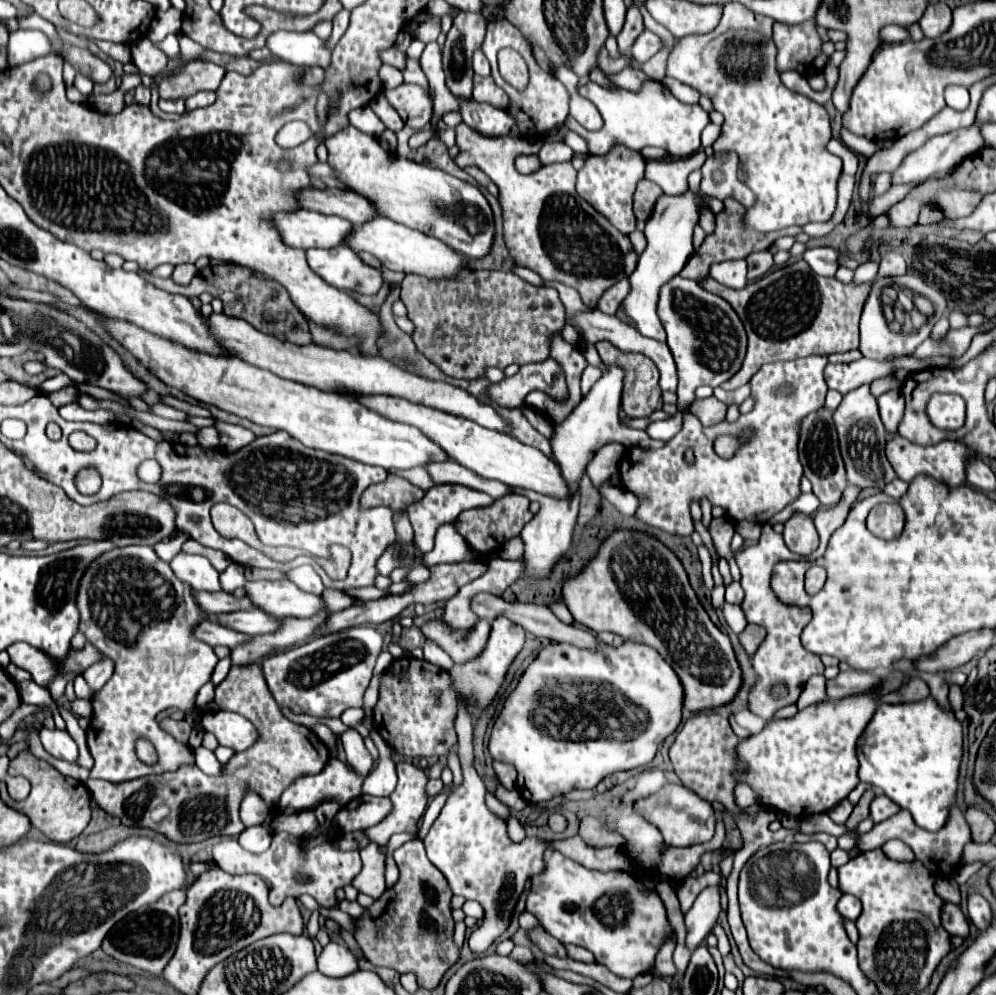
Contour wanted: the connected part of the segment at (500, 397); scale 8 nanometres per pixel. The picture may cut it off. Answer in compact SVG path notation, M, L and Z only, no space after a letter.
M552 357L542 363L522 365L514 377L506 377L502 383L490 385L490 395L500 405L506 407L520 407L526 393L530 391L544 391L556 401L568 399L568 387L562 373L562 367Z

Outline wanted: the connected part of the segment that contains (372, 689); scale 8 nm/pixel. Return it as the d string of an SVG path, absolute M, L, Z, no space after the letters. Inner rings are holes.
M382 673L373 676L368 689L366 689L366 693L364 694L364 709L372 709L376 705L379 697L379 682L381 675Z

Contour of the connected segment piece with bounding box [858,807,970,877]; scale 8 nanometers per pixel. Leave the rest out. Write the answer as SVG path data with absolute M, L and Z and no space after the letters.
M954 807L954 809L950 811L950 821L948 821L940 831L936 831L936 833L926 831L926 829L914 825L914 819L910 817L910 813L906 813L906 811L902 809L902 811L896 813L894 817L882 821L882 823L878 823L878 825L874 825L874 829L872 829L870 833L860 835L858 847L860 847L862 851L878 849L878 847L882 847L888 839L900 839L900 841L904 841L904 843L914 851L916 859L922 861L922 865L926 865L926 869L928 869L930 873L942 877L942 875L952 875L952 873L960 867L964 845L970 843L970 827L968 827L968 823L966 823L966 819L964 819L964 815L962 815L962 811L960 811L958 807Z

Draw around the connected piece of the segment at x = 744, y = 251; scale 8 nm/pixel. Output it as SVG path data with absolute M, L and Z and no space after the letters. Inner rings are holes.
M726 199L724 201L724 209L716 215L716 229L714 229L714 233L706 235L704 243L700 245L700 249L696 253L692 253L692 257L688 259L688 263L684 265L684 269L680 271L682 277L688 277L692 281L702 283L704 277L710 275L710 265L712 263L728 261L728 259L744 259L752 251L768 249L778 237L798 235L800 233L800 227L790 227L790 229L782 229L782 231L776 231L776 233L756 233L756 231L742 229L742 213L744 213L744 207L738 201L734 201L734 199Z

